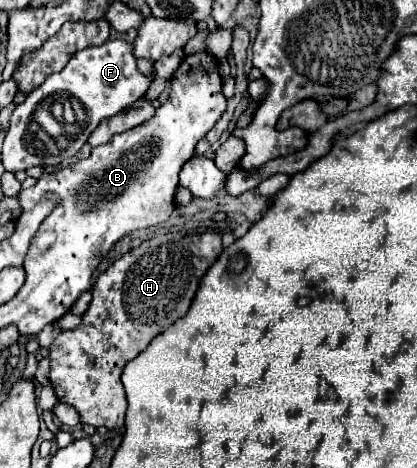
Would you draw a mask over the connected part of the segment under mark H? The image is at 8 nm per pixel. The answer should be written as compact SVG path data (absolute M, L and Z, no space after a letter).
M166 233L146 239L130 253L116 259L96 279L92 287L92 301L88 311L82 315L82 323L76 329L62 331L56 337L56 341L50 345L50 383L54 387L54 393L62 403L68 403L78 411L82 423L90 423L94 427L104 425L108 429L124 427L126 395L120 381L124 365L130 359L134 359L138 353L142 353L156 335L160 335L176 319L186 315L202 275L220 257L220 253L222 253L222 239L218 233L202 233L202 235Z

